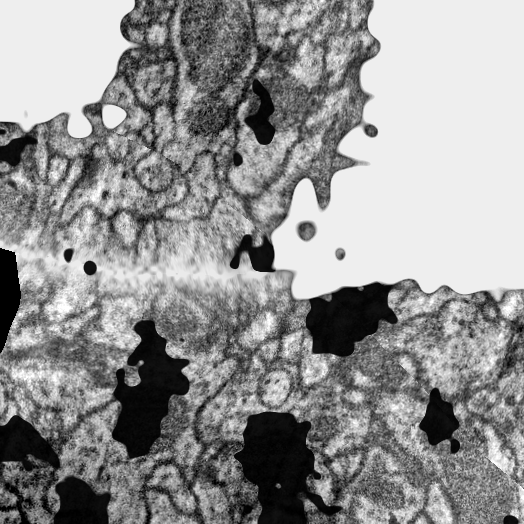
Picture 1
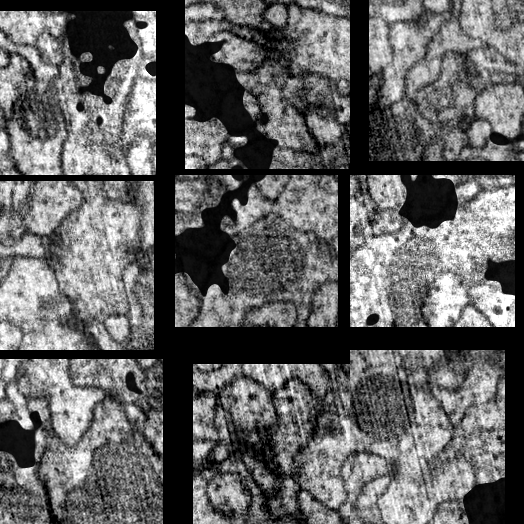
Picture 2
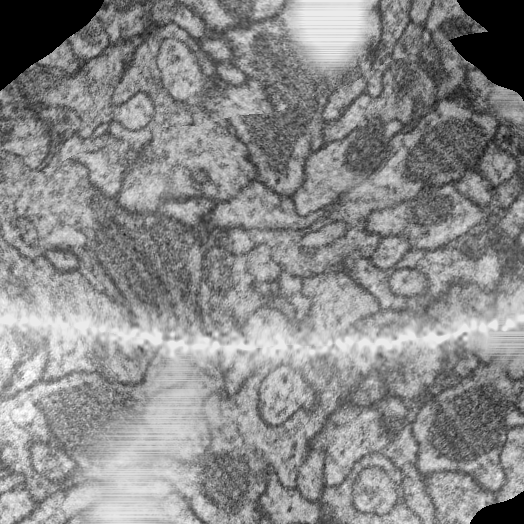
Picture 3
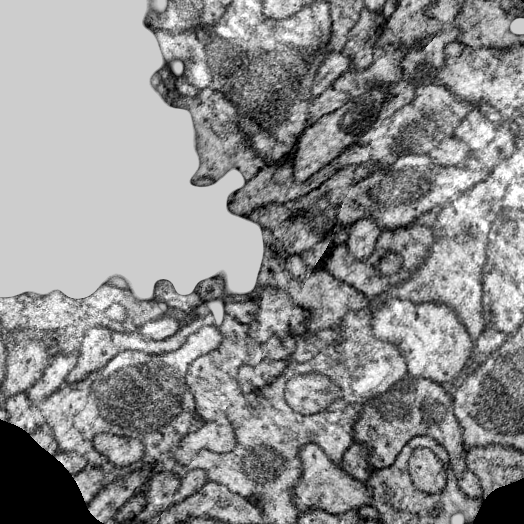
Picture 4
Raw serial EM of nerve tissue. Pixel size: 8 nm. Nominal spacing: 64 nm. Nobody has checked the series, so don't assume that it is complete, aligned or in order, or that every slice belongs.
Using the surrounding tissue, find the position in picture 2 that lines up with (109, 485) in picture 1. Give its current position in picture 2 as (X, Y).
(418, 473)

